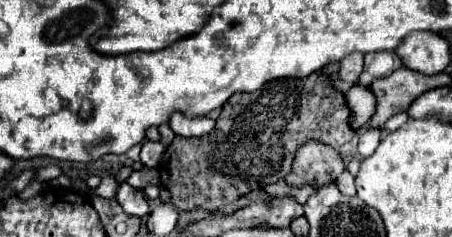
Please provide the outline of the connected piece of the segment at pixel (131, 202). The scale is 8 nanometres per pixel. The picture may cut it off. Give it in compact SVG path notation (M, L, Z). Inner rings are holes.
M123 182L123 184L119 186L115 198L117 198L119 206L125 210L125 214L129 214L129 216L139 216L139 218L143 218L143 216L149 214L149 204L147 204L145 194L143 194L141 190L133 188L133 186L127 184L127 182Z

